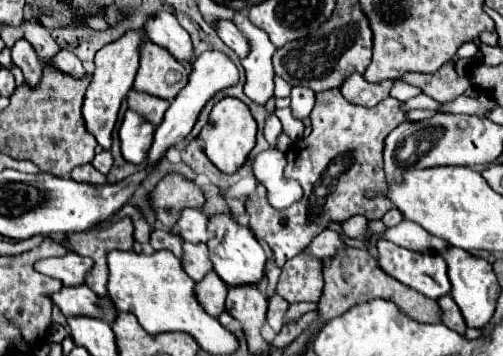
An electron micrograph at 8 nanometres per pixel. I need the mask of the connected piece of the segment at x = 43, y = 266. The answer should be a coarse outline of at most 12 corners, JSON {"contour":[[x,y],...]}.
{"contour":[[67,252],[63,258],[35,262],[35,270],[63,280],[85,284],[93,260]]}

